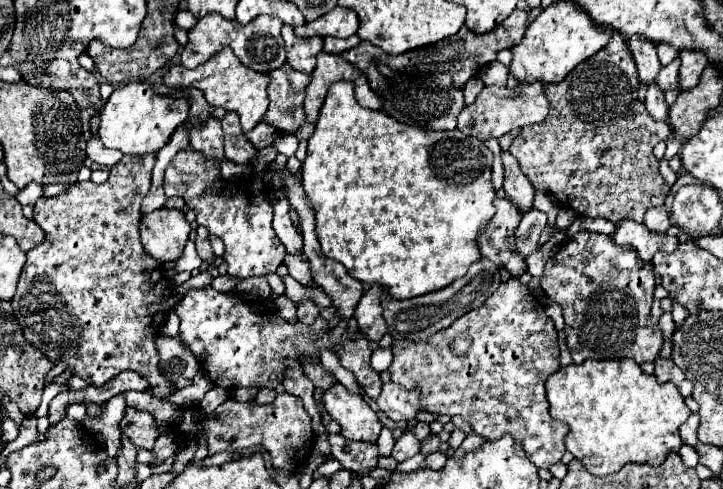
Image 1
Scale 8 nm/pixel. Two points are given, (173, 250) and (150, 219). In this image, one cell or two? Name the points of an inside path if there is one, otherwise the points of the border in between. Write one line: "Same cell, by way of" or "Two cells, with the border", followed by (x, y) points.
Same cell, by way of (162, 236)

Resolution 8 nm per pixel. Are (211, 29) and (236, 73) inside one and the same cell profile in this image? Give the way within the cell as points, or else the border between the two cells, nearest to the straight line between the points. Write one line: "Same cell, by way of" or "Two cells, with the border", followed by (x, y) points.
Two cells, with the border (200, 65), (206, 64), (213, 56), (222, 52), (223, 48), (229, 47), (241, 64), (244, 64), (247, 68), (252, 68), (255, 72), (264, 73)

